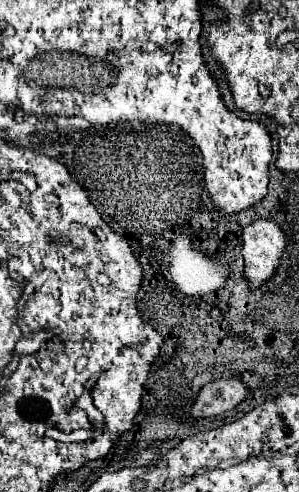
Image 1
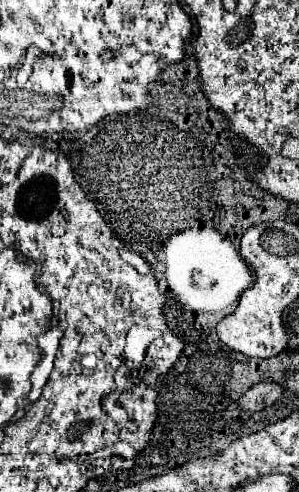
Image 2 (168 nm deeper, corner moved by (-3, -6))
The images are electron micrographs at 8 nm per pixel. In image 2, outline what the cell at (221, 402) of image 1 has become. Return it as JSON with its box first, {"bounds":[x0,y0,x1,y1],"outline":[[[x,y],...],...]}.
{"bounds":[237,382,283,412],"outline":[[[259,382],[255,384],[253,388],[249,388],[243,398],[239,398],[237,406],[245,412],[257,412],[261,408],[267,408],[271,406],[273,402],[277,402],[281,398],[283,390],[277,386],[277,384],[271,384],[271,382]]]}

